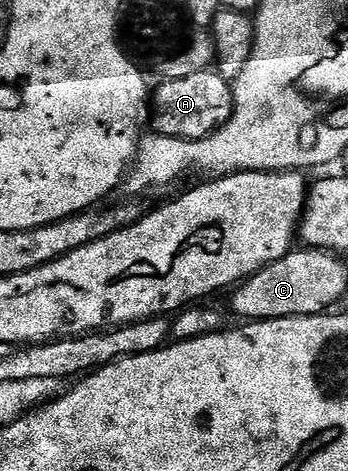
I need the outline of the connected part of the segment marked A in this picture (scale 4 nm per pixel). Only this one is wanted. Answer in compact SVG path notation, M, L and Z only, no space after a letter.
M218 69L202 70L193 76L168 78L153 90L153 126L167 138L201 140L222 128L235 107L232 83L222 78Z

